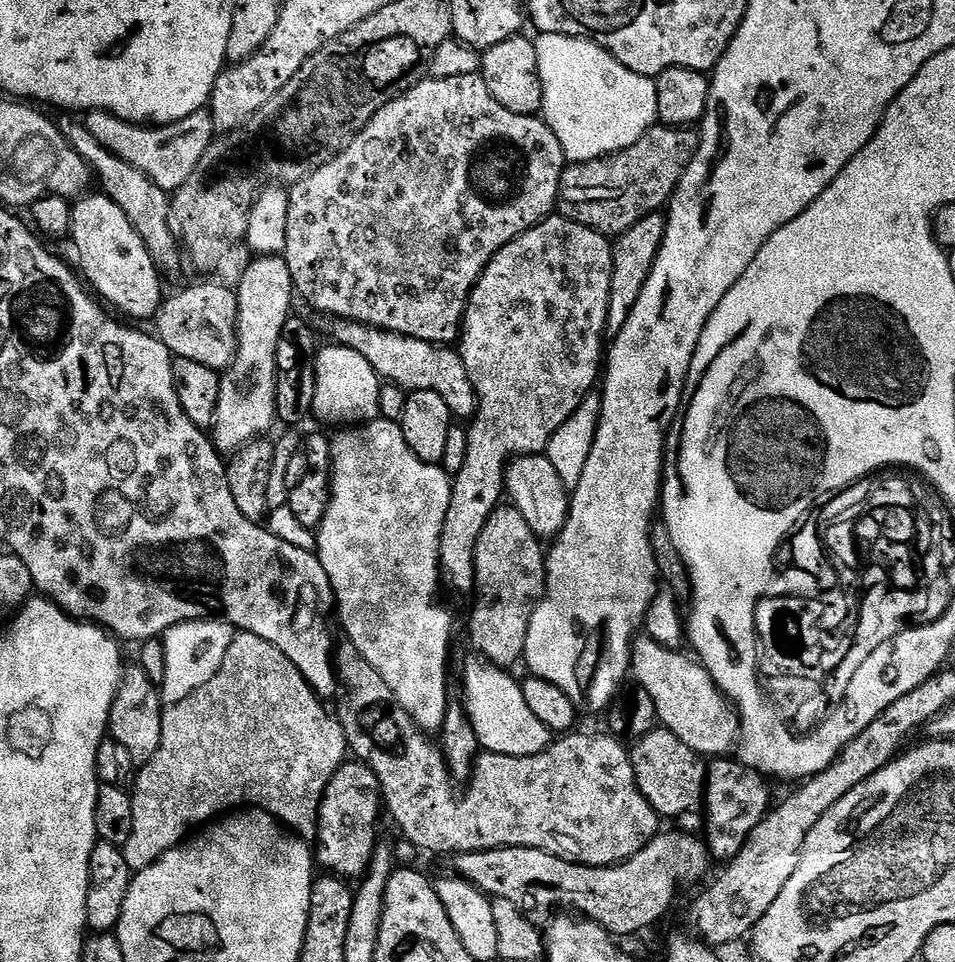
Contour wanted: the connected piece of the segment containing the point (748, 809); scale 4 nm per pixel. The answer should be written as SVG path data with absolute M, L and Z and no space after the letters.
M712 758L707 761L704 778L704 832L711 859L733 860L748 841L748 836L768 815L769 781L759 773L751 772L736 758Z

